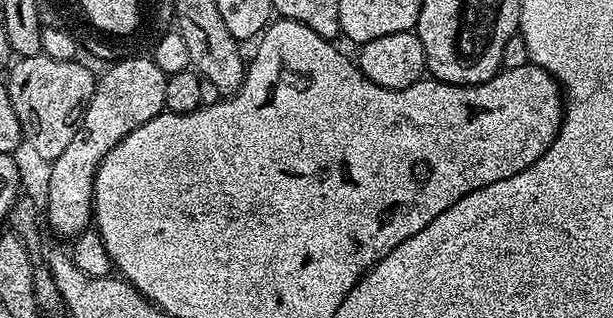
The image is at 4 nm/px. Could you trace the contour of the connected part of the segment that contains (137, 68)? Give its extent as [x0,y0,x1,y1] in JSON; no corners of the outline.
[43,56,166,239]

